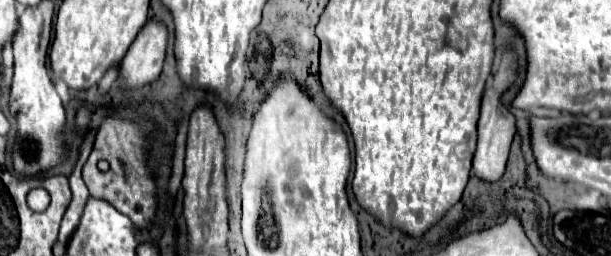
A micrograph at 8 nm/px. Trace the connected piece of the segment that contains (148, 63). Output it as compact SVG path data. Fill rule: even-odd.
M149 20L143 26L143 30L133 40L131 48L121 60L121 80L125 88L143 86L159 78L167 42L169 42L169 30L163 22Z

